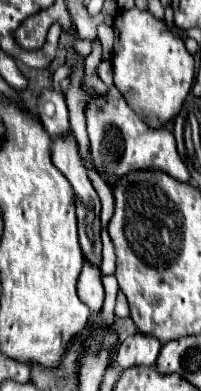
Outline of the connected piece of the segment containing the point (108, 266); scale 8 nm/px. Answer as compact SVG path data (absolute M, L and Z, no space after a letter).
M106 227L102 231L102 243L104 243L104 249L102 249L104 261L102 261L100 269L102 269L104 275L110 275L110 273L114 273L114 267L116 267L116 251L114 251L114 243L112 243Z

